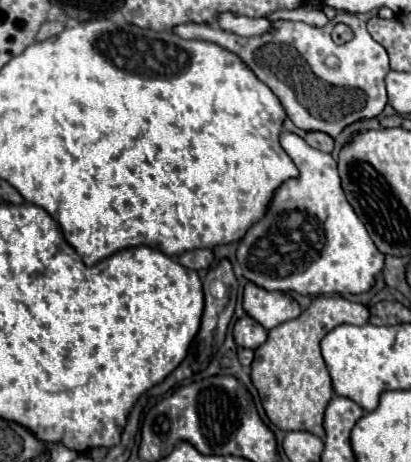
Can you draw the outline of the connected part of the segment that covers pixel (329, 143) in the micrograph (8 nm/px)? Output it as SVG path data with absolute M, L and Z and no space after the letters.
M315 131L315 133L307 133L305 135L305 141L313 147L313 149L319 149L319 151L323 151L323 153L331 153L333 151L333 139L329 137L329 135L325 135L325 133L319 133L319 131Z

